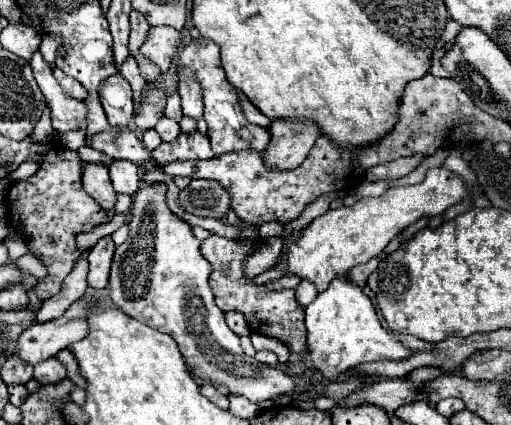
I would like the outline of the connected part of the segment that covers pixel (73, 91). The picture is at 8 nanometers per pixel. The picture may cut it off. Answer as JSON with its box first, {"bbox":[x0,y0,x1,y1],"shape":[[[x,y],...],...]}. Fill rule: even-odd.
{"bbox":[53,67,87,101],"shape":[[[53,67],[53,75],[55,75],[57,83],[63,87],[63,91],[65,91],[69,97],[73,97],[73,99],[77,99],[77,101],[83,101],[83,99],[87,97],[87,91],[83,89],[83,85],[81,85],[79,81],[75,81],[73,77],[69,77],[67,73],[63,73],[61,69]]]}

